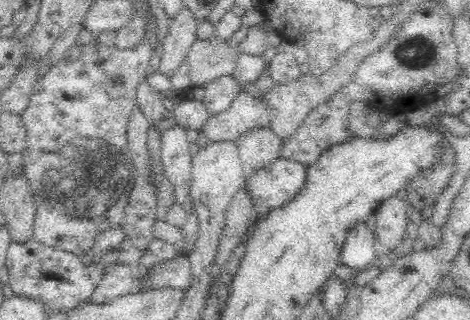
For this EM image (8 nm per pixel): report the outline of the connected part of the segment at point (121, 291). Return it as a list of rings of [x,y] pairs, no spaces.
[[[116,262],[106,266],[103,270],[103,279],[95,287],[93,295],[87,300],[92,304],[105,304],[115,298],[124,296],[136,290],[135,268],[129,263]]]

